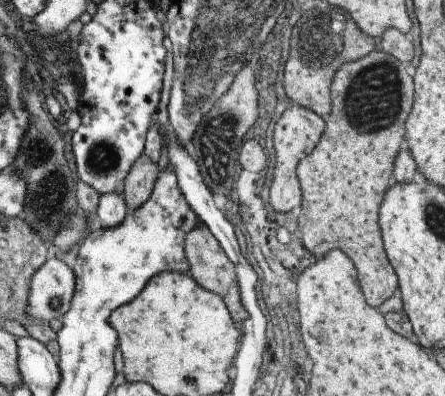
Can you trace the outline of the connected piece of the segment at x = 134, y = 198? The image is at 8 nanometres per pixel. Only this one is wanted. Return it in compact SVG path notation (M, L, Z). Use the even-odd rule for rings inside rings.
M145 154L133 162L125 175L122 190L127 211L139 208L149 198L158 172L157 162L151 162Z

